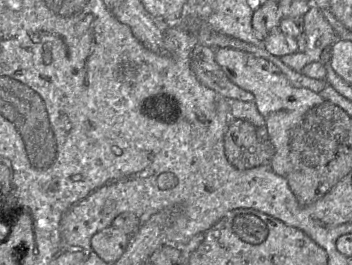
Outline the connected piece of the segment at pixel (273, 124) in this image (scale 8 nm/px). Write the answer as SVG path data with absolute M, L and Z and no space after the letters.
M220 47L215 49L215 61L238 87L250 92L259 113L265 120L269 141L273 146L272 170L285 177L290 170L290 138L304 115L325 100L319 93L290 84L285 75L270 61L245 51Z

